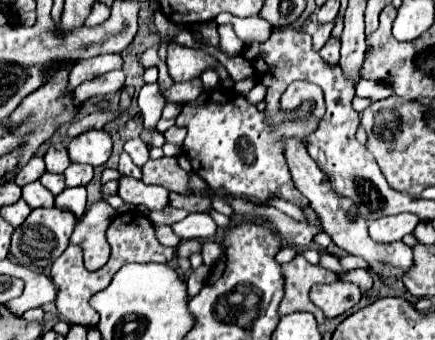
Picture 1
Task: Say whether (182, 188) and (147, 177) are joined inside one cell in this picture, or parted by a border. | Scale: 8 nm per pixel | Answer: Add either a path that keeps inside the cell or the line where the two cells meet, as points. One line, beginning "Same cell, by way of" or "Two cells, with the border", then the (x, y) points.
Same cell, by way of (166, 179)

